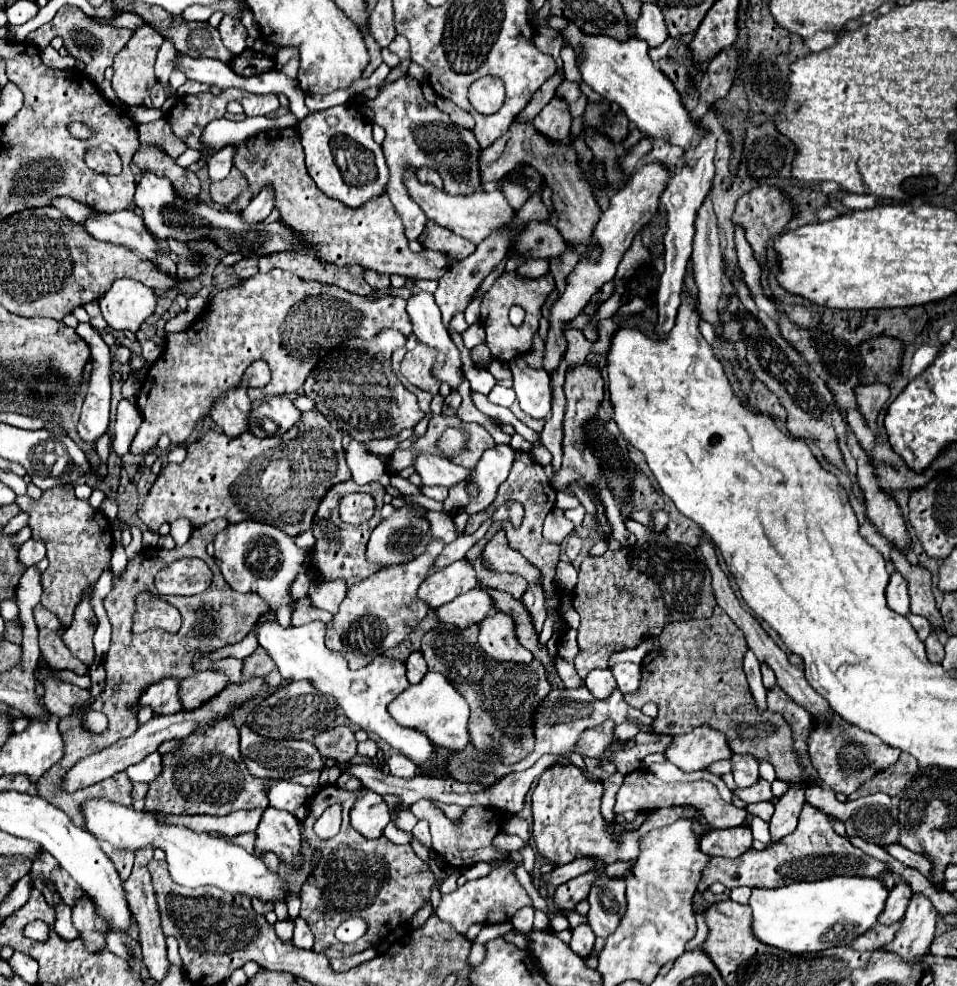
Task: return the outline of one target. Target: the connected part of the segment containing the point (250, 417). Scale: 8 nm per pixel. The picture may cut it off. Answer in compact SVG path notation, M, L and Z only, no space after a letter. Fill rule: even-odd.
M271 397L267 401L261 401L259 405L255 405L249 413L247 413L247 421L249 427L251 427L251 433L255 437L267 437L269 433L263 431L261 427L261 419L263 417L269 417L275 421L277 425L277 435L283 435L291 425L295 425L295 421L299 421L301 417L301 411L293 405L293 401L289 397Z

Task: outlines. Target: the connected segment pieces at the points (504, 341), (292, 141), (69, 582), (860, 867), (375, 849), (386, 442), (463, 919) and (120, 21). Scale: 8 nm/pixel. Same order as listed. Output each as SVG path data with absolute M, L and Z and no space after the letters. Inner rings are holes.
M515 271L503 273L493 287L487 291L487 295L481 301L481 315L479 315L479 323L485 327L487 333L487 347L491 349L491 355L495 359L499 359L501 363L509 363L515 357L521 357L523 353L529 351L531 347L531 339L539 327L539 319L541 319L541 305L545 301L545 297L555 289L555 281L551 277L551 273L539 277L539 279L527 279L527 277L519 277ZM513 305L521 305L525 309L525 321L515 327L509 321L509 309Z
M271 129L241 141L235 145L233 165L247 177L249 187L229 203L229 209L243 211L263 187L273 187L273 203L279 209L279 221L291 229L299 243L309 243L305 251L317 257L321 263L333 263L337 267L361 265L363 269L377 273L405 275L411 279L441 279L451 267L447 261L443 261L443 257L439 257L439 253L431 253L429 249L413 253L407 247L403 223L387 193L381 193L379 197L373 197L361 207L353 209L317 189L303 165L303 147L295 129Z
M57 485L43 491L41 499L21 495L15 499L19 509L29 515L31 537L47 545L49 567L41 575L41 605L57 615L61 625L67 629L73 621L75 607L83 593L97 583L105 569L111 569L111 547L113 547L113 525L101 513L91 509L87 501L75 497L73 485Z
M805 803L797 829L791 835L783 837L777 845L769 845L765 851L749 849L737 859L725 859L725 857L709 859L707 867L701 873L697 891L705 891L715 881L723 883L727 889L733 889L733 887L775 889L775 887L783 887L783 885L797 883L797 881L817 881L817 879L835 877L835 875L881 879L881 875L887 871L891 871L887 863L853 847L847 837L841 837L833 831L825 813Z
M335 785L321 787L319 793L309 799L309 817L303 821L305 839L317 847L317 835L313 831L315 821L333 803L341 803L345 809L345 821L337 839L321 839L323 859L315 867L313 877L309 877L301 889L301 917L307 921L307 925L311 925L315 935L313 951L327 957L347 957L369 947L377 947L395 927L405 925L421 909L423 901L429 899L431 885L435 883L435 875L429 865L421 861L409 845L393 845L387 837L379 837L375 841L361 839L361 835L347 821L353 801L355 793L347 793ZM351 915L363 917L369 931L359 941L343 945L335 939L335 927L339 927L339 923Z
M391 437L391 439L381 439L381 441L371 441L369 443L369 449L375 451L375 453L383 453L385 455L385 461L389 459L391 451L397 449L397 441Z
M513 851L511 861L507 865L499 865L499 867L491 869L491 873L487 877L467 881L465 885L457 887L453 893L441 895L441 901L439 901L439 907L435 909L435 913L439 915L439 919L451 923L457 933L465 933L473 923L495 925L495 923L509 921L517 909L521 909L523 905L531 905L531 899L527 897L525 889L521 887L521 883L515 877L515 867L521 863L523 863L521 853Z
M123 13L120 16L114 17L111 19L102 19L99 17L94 17L94 19L98 23L101 23L101 24L107 23L107 24L111 24L117 28L127 28L132 31L135 31L137 28L145 25L145 22L143 21L143 19L141 19L141 17L139 17L138 15L135 15L133 13Z

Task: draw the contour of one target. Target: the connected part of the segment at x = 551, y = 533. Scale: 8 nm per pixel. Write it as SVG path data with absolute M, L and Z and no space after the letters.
M553 509L547 519L545 519L545 525L543 525L543 537L547 541L553 541L553 543L563 543L567 535L571 535L573 531L573 523L569 519L565 519L563 511L561 509Z

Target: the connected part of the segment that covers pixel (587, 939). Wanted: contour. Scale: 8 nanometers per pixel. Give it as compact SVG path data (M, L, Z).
M579 925L573 929L573 939L571 939L571 949L573 953L577 953L579 957L589 957L595 945L595 933L591 931L589 925Z

